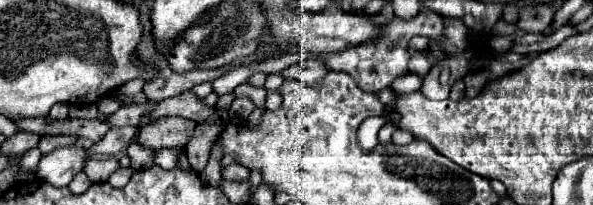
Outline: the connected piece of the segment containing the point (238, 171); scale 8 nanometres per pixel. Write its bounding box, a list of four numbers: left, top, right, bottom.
[222,164,250,182]

